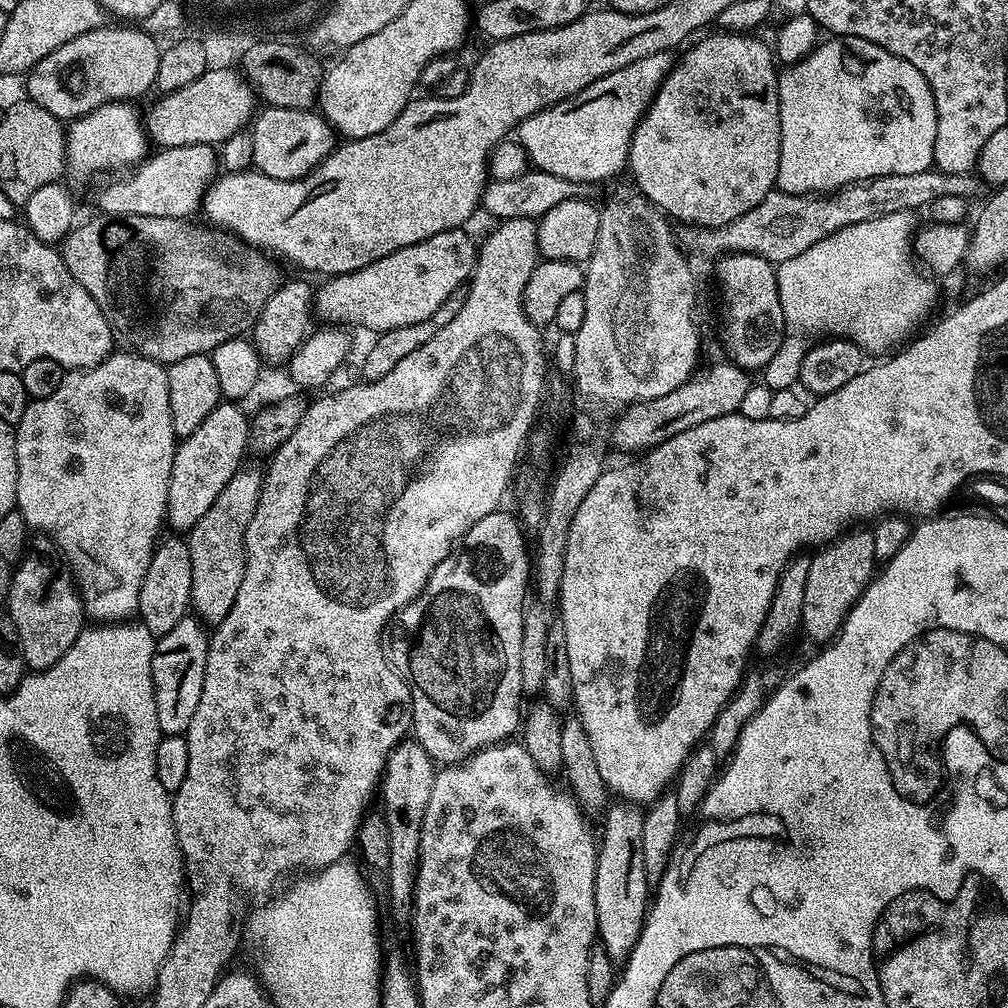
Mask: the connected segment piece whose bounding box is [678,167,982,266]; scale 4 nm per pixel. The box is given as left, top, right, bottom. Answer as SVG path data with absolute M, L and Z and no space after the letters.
M931 167L918 174L886 174L870 178L831 194L795 196L774 190L766 194L766 198L762 198L754 210L746 210L742 218L734 218L734 222L717 228L685 227L684 233L679 233L678 240L689 253L697 252L700 256L721 258L728 253L744 252L758 255L771 265L778 266L790 258L798 258L802 250L810 250L814 242L822 242L822 238L846 226L870 222L874 218L882 218L882 214L916 212L923 204L924 207L931 206L946 194L971 198L979 188L982 188L982 184L975 175L941 172Z

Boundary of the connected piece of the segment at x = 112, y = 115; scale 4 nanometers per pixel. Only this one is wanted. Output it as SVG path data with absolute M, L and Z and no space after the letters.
M128 102L104 104L90 114L81 116L79 120L71 121L66 128L67 167L76 172L108 172L111 168L127 169L145 159L150 141L141 113L136 113L132 107Z

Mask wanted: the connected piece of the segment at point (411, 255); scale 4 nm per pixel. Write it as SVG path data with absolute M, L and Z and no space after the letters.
M451 228L442 234L434 234L434 238L418 242L414 246L402 246L402 250L394 250L394 254L386 254L386 258L378 258L378 262L370 262L370 266L334 276L323 281L321 288L314 292L314 312L321 321L332 326L349 326L357 324L360 328L369 328L372 334L389 332L398 326L414 326L418 322L426 322L446 298L461 291L467 285L473 268L476 267L477 241L467 236L464 228Z

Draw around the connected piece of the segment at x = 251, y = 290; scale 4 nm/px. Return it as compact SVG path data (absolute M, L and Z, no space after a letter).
M96 214L93 220L88 220L85 224L77 223L72 231L64 237L58 248L60 256L64 259L66 270L70 270L74 282L78 282L78 286L82 286L82 290L86 290L86 294L90 294L90 298L94 298L94 302L98 302L112 331L115 347L125 352L132 352L142 358L157 360L158 363L165 366L174 362L182 362L182 358L190 358L194 354L211 354L218 346L222 346L222 342L243 337L255 324L262 306L266 306L268 299L276 293L282 283L282 275L280 276L279 270L271 264L273 261L263 251L257 250L215 227L203 226L204 228L196 228L191 232L186 225L184 220L175 220L165 216L154 218L153 216Z

